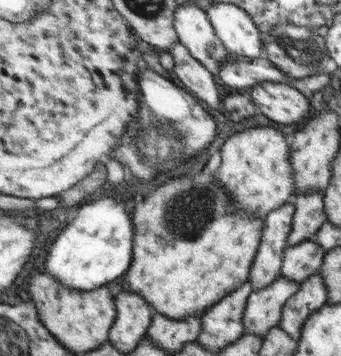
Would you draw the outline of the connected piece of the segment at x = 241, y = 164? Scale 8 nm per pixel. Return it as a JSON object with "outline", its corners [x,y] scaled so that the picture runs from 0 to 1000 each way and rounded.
{"outline":[[[745,357],[680,379],[651,407],[651,455],[630,483],[642,517],[666,531],[698,587],[733,607],[786,607],[859,562],[868,508],[859,494],[856,407],[804,357]]]}

